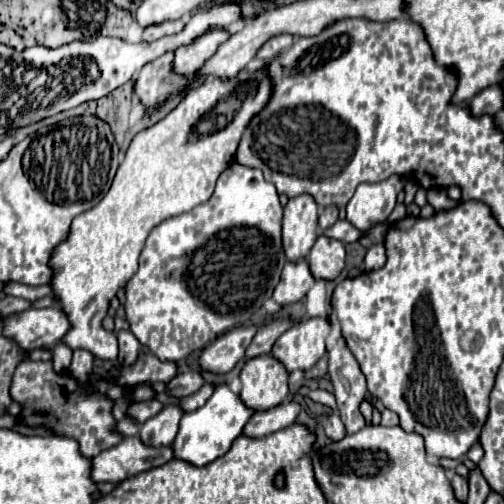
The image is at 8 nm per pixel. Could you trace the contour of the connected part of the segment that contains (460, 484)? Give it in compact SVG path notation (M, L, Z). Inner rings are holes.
M454 474L452 476L452 486L454 486L454 492L456 492L458 500L464 500L468 496L468 480L464 476Z

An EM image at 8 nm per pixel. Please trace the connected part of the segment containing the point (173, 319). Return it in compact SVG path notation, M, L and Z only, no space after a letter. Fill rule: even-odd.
M234 162L234 164L230 164L228 170L224 170L220 174L220 178L216 182L216 190L214 190L212 198L206 204L200 204L200 206L192 208L190 212L180 214L180 216L172 216L172 218L164 220L162 224L158 224L150 232L150 236L146 240L146 246L140 254L140 268L126 284L126 318L128 318L130 330L138 338L138 342L142 346L146 346L160 360L170 360L170 362L184 360L192 352L198 352L198 350L206 348L208 344L212 344L216 340L216 336L232 330L234 326L240 326L240 324L248 322L260 310L260 306L272 296L276 284L280 282L280 272L282 272L284 262L286 262L286 256L284 256L284 250L282 250L282 204L278 200L276 186L272 182L268 182L258 168L248 168L248 166L242 166L242 164Z

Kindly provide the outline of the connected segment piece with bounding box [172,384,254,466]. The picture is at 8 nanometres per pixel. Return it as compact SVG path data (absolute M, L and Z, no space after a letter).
M220 384L216 386L214 394L210 396L210 400L194 410L194 412L186 412L180 420L180 432L174 440L174 452L176 452L176 458L180 460L186 460L194 466L206 466L210 462L214 462L216 458L224 456L234 440L242 434L244 426L248 424L248 420L254 416L254 410L248 408L238 394L230 392L230 388L226 384Z

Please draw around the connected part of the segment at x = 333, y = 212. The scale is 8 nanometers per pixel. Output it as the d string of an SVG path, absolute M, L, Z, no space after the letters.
M326 206L324 210L322 210L322 214L320 214L320 218L318 218L318 226L322 228L322 230L326 230L326 228L330 228L334 222L338 220L338 206Z

